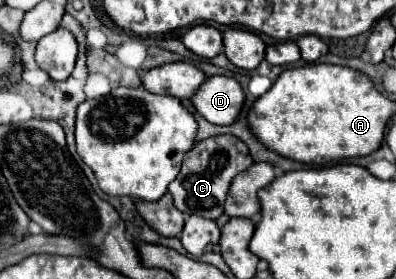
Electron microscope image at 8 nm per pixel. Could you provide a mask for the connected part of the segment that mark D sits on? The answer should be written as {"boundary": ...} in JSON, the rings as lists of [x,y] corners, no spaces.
{"boundary":[[[210,76],[192,96],[194,108],[212,124],[230,126],[242,112],[246,94],[232,76]]]}

